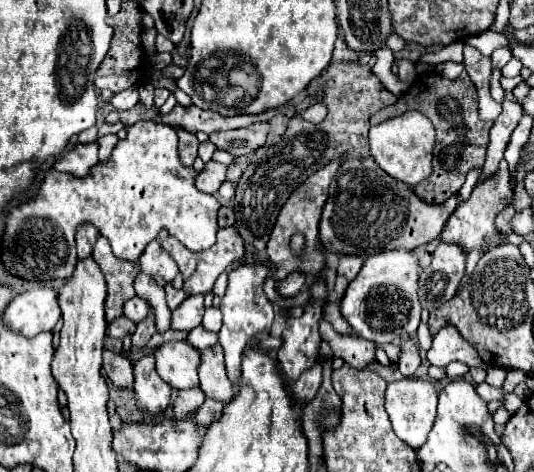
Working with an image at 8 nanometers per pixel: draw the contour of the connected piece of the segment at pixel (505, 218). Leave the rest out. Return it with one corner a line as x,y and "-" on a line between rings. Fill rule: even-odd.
513,205
508,206
503,212
501,212
495,221
496,227
505,234
513,233
511,230
511,218
515,215
516,211

